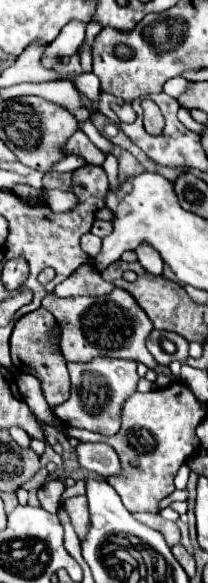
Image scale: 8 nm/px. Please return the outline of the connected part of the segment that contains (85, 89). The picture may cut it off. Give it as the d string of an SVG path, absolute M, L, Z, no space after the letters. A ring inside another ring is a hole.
M91 72L91 74L77 74L77 76L69 76L69 78L74 78L73 82L75 86L79 88L79 92L91 102L91 108L95 112L95 100L99 100L99 78Z

